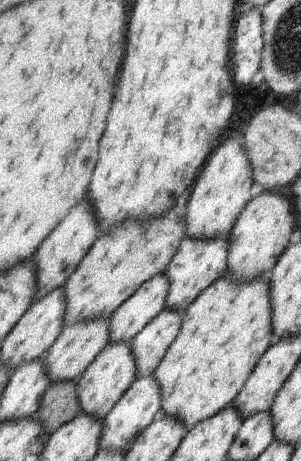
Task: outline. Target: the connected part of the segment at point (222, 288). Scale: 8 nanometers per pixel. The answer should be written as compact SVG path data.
M230 275L223 276L201 292L181 315L180 331L152 376L161 391L161 414L172 416L189 430L198 422L211 418L231 406L258 360L274 343L267 278L259 276L248 283L243 283Z

